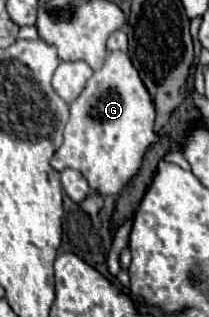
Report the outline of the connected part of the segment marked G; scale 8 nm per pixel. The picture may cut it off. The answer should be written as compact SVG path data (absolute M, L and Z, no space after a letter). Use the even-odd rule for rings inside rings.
M109 52L103 68L91 76L85 92L71 104L71 118L63 134L65 140L63 140L63 146L55 152L51 166L59 172L65 168L79 170L89 180L89 186L103 196L121 194L127 182L139 172L147 148L161 140L161 136L155 132L155 118L157 118L157 110L153 106L153 96L145 88L129 56L125 52Z

